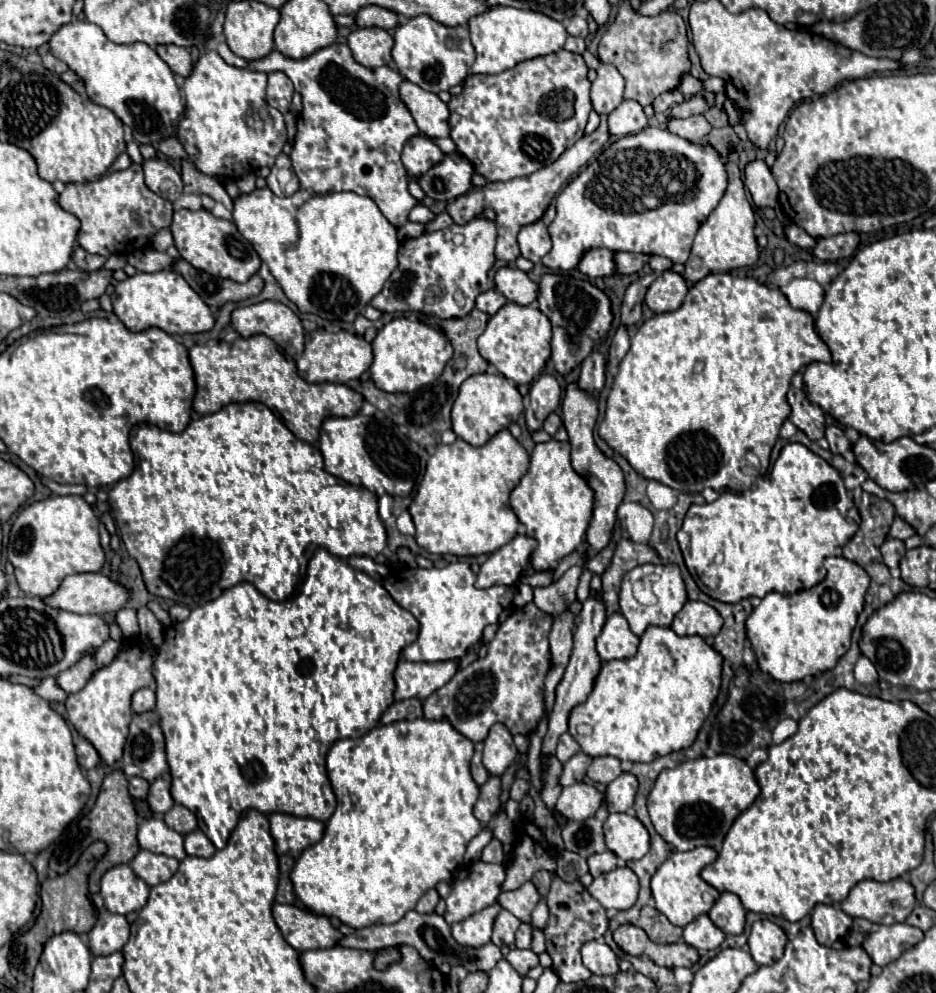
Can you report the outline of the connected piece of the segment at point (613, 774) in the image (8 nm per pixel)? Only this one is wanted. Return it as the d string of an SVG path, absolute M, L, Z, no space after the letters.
M594 757L592 765L588 767L586 775L602 785L608 785L610 781L614 781L618 775L622 773L620 769L620 759L616 757Z

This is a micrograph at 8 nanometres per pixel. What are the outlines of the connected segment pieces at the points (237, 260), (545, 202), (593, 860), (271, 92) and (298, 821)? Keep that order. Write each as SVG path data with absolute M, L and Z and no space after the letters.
M180 209L180 211L176 211L170 229L172 229L174 243L176 243L180 257L184 257L192 267L210 273L212 277L224 277L224 279L232 279L236 283L244 283L252 275L256 275L260 265L262 265L258 253L240 235L236 225L232 221L224 221L224 219L214 217L206 209L200 209L200 211Z
M602 117L600 121L600 127L588 135L588 137L582 137L580 141L576 141L570 149L566 149L552 165L546 165L544 169L532 173L532 175L526 175L526 177L518 177L518 179L512 179L512 181L500 181L500 183L486 183L482 187L472 187L468 189L468 193L460 195L458 199L450 201L446 205L446 211L448 215L456 221L456 223L466 223L472 219L472 215L478 215L482 213L484 209L492 209L496 213L496 227L498 227L498 241L496 241L496 259L502 259L502 261L516 261L516 257L520 255L520 249L518 249L518 241L516 241L516 235L520 231L520 227L524 225L530 225L534 221L538 221L546 207L550 205L550 201L558 195L558 191L562 189L562 185L568 183L568 179L578 173L578 169L582 165L586 165L586 161L610 139L608 131L606 131L606 117Z
M602 851L602 853L594 853L588 857L588 867L590 867L590 873L592 877L598 877L600 873L606 873L606 871L612 871L616 869L616 855L612 851Z
M280 71L270 73L268 75L268 91L266 91L268 105L278 109L280 113L288 113L292 97L294 97L292 81L284 73L280 73Z
M274 813L270 815L270 831L276 841L276 853L298 859L304 849L320 841L324 835L324 823L286 813Z

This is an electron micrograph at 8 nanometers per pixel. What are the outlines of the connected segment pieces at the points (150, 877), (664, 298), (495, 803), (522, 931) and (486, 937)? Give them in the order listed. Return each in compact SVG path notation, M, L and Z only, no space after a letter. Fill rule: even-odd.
M140 851L132 863L130 863L132 871L144 879L150 887L160 885L164 881L168 881L168 877L172 877L172 873L176 873L178 869L178 861L166 855L156 855L152 851Z
M664 271L656 277L646 293L646 305L654 313L676 311L688 293L688 285L680 273Z
M490 777L480 787L480 799L474 805L474 815L482 825L486 825L500 807L500 789L502 789L500 777Z
M522 923L516 931L516 943L514 945L518 949L528 949L530 943L532 943L532 927L528 923Z
M496 901L486 909L482 909L480 913L474 913L472 917L458 921L456 925L452 925L452 935L456 937L456 941L460 941L460 945L472 945L472 947L486 945L490 941L492 925L500 909L502 907Z

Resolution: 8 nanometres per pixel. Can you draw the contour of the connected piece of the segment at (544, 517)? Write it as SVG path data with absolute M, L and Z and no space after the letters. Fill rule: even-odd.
M550 439L546 443L536 443L530 455L528 473L510 493L510 505L526 527L526 535L538 541L538 547L532 553L532 565L536 571L556 567L558 559L580 547L592 519L594 491L588 481L572 469L568 441Z

